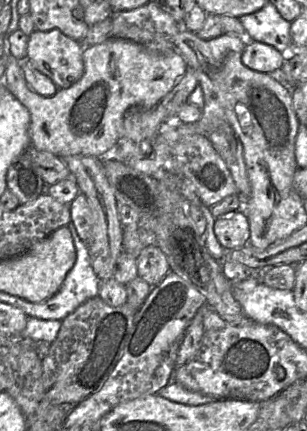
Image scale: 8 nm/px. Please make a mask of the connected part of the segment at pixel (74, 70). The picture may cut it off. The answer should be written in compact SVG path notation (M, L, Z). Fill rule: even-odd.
M58 29L34 30L28 37L27 60L59 88L68 88L84 73L84 46Z

